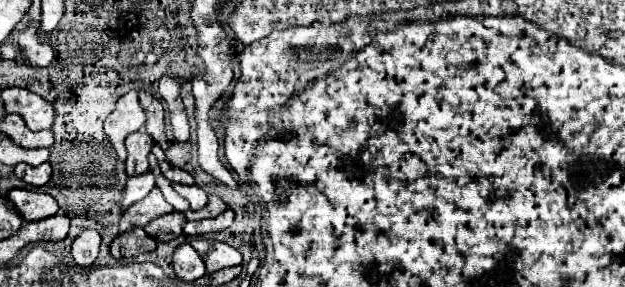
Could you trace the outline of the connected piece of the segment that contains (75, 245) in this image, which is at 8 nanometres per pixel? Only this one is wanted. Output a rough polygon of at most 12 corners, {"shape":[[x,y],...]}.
{"shape":[[84,230],[72,242],[78,266],[92,266],[100,250],[100,234]]}

